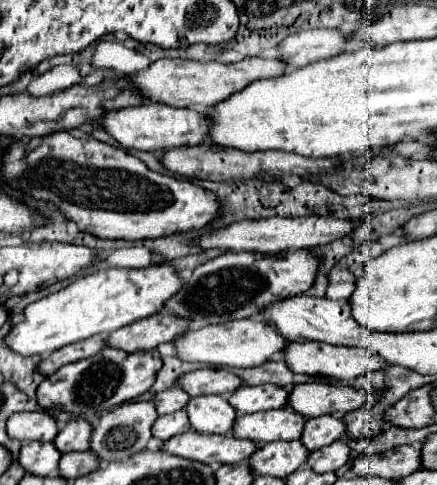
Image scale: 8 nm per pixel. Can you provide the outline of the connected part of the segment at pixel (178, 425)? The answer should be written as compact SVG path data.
M177 410L173 414L167 414L167 416L159 416L153 424L153 436L159 438L159 440L169 440L173 438L175 434L181 434L181 432L187 432L191 428L189 424L189 418L187 418L187 412L185 410Z

